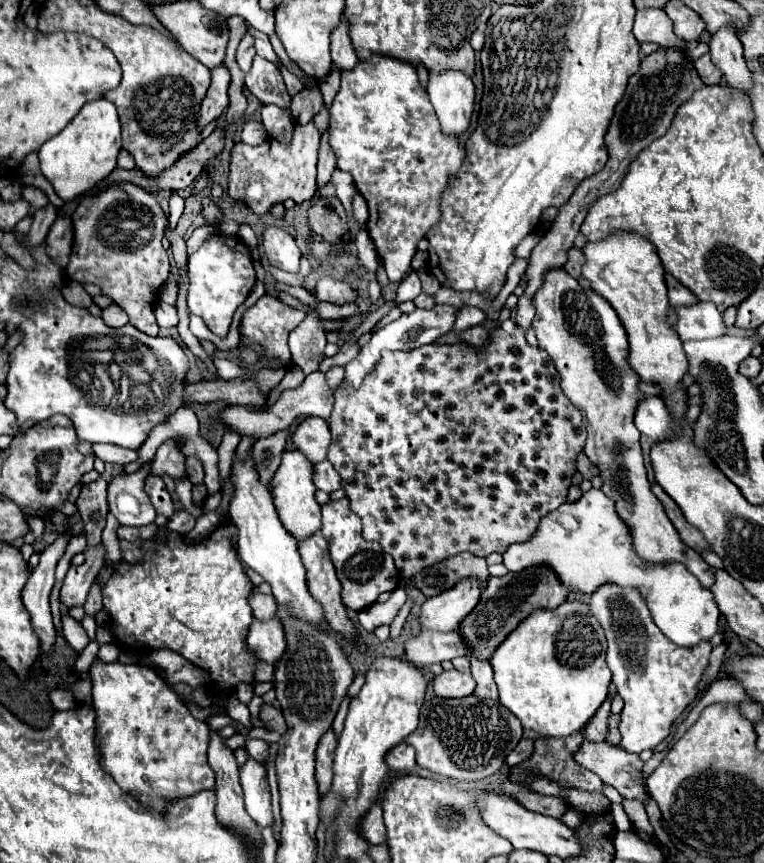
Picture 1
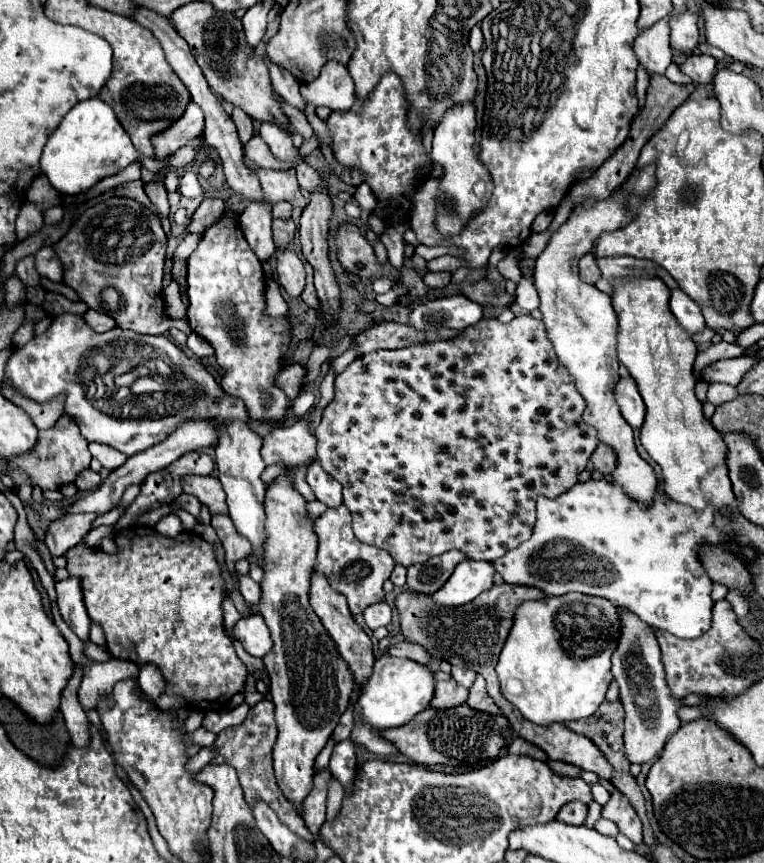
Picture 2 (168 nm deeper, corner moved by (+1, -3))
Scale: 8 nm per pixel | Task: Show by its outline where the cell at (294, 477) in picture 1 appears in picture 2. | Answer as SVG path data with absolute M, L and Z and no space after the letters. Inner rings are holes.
M274 481L270 489L266 489L264 499L266 509L266 545L262 557L266 557L266 565L260 565L264 577L260 581L262 587L262 601L258 603L258 613L264 617L270 635L272 635L272 651L264 657L264 665L270 677L270 695L276 705L276 723L278 723L278 739L274 745L274 771L276 781L282 793L300 809L304 797L312 789L314 777L314 759L324 749L332 731L346 711L350 693L354 691L354 679L346 661L336 651L336 645L330 635L326 635L324 625L320 623L318 615L308 603L310 591L310 577L314 571L318 539L312 529L312 521L306 517L306 501L298 497L298 491L290 487L290 481Z

